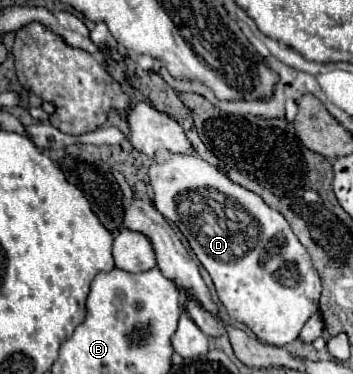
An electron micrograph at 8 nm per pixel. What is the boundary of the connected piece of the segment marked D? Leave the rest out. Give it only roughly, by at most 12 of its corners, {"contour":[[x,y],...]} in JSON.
{"contour":[[198,155],[152,163],[154,207],[230,319],[298,339],[320,277],[290,223]]}

